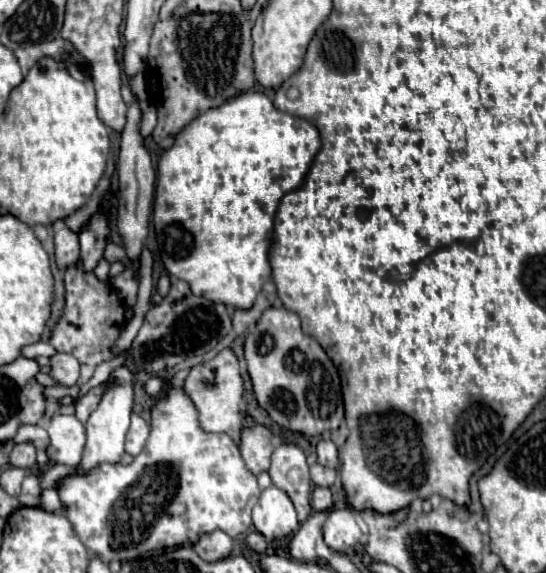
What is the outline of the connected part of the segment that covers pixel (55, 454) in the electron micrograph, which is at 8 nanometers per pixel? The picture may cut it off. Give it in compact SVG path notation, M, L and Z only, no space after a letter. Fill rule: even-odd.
M56 414L50 420L48 436L50 436L50 444L46 452L50 456L50 462L68 464L68 466L76 466L80 462L86 434L84 434L84 426L76 420L76 416Z

